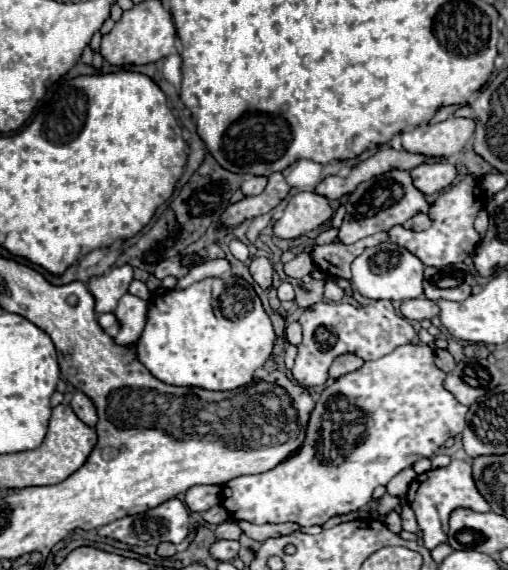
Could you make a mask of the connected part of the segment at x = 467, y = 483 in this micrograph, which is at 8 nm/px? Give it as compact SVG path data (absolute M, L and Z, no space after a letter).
M451 460L451 464L445 468L437 468L437 470L429 470L425 474L419 474L409 486L407 502L417 516L419 528L423 530L423 542L425 542L427 550L433 550L437 544L447 540L447 530L449 530L447 520L449 520L449 512L453 508L465 506L465 508L471 508L475 512L489 510L487 500L479 494L477 486L475 486L469 460Z

